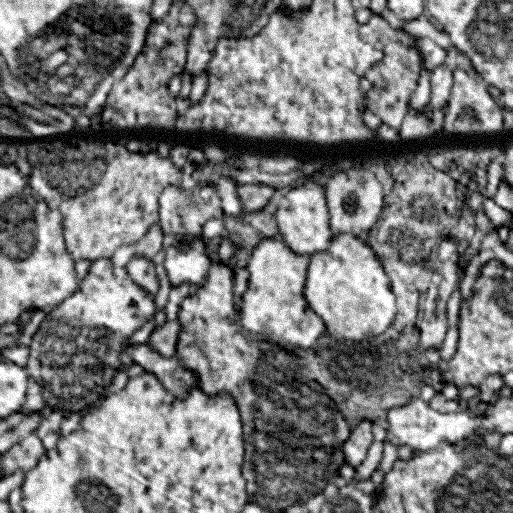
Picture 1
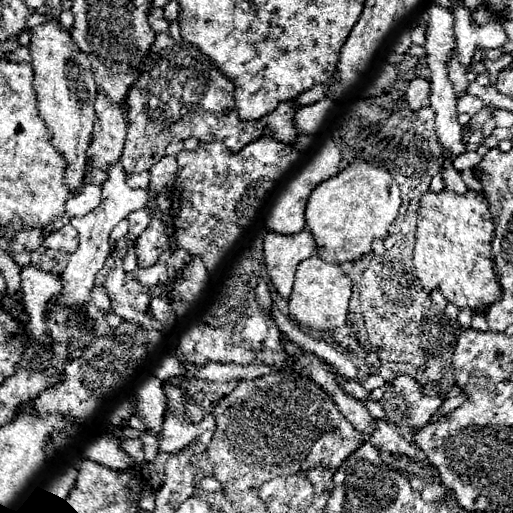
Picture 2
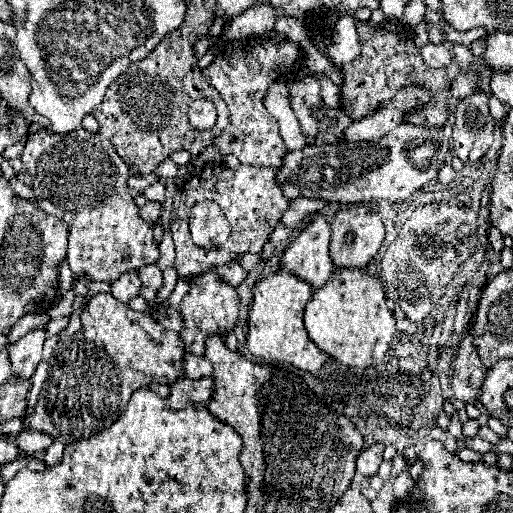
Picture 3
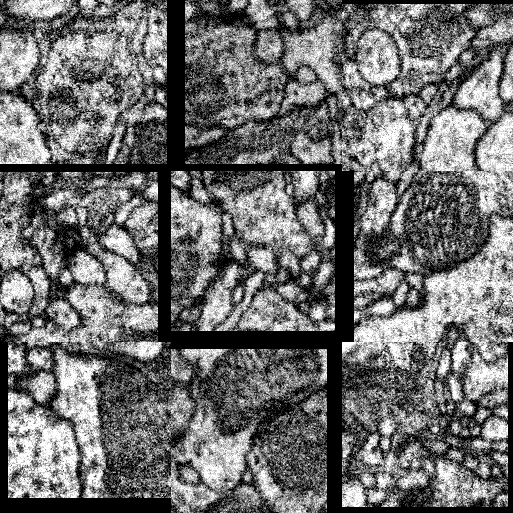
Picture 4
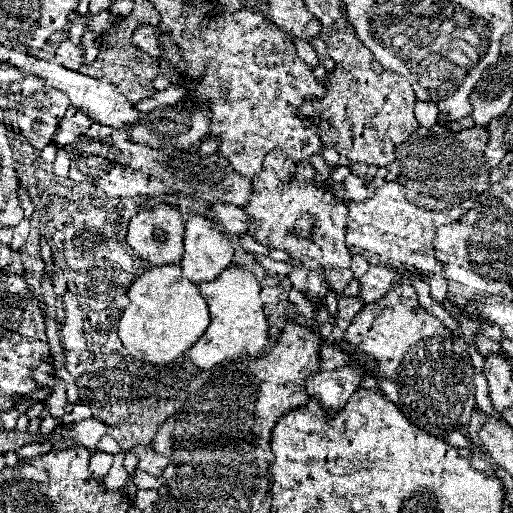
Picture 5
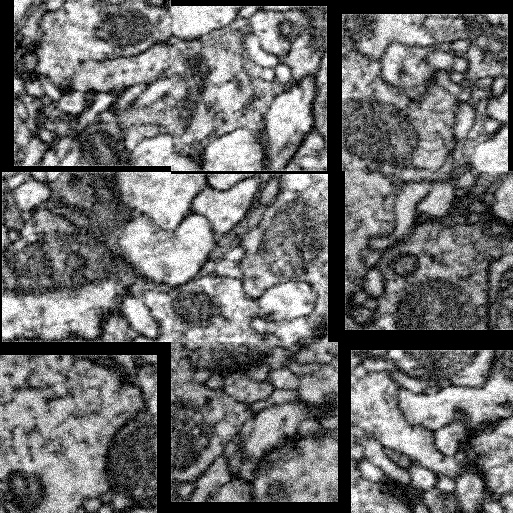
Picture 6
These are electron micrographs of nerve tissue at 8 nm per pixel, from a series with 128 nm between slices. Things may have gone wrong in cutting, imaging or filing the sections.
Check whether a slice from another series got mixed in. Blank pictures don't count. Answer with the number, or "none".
none

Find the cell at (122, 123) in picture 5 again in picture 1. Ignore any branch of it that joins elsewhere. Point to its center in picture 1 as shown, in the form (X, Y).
(418, 129)

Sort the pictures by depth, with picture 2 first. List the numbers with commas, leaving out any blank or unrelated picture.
2, 6, 4, 3, 5, 1

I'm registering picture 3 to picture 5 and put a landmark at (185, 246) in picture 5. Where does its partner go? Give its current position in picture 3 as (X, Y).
(327, 246)

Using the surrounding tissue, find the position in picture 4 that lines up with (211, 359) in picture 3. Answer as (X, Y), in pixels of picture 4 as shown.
(48, 344)

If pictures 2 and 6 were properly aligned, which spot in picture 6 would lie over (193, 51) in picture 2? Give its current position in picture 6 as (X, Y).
(112, 462)

